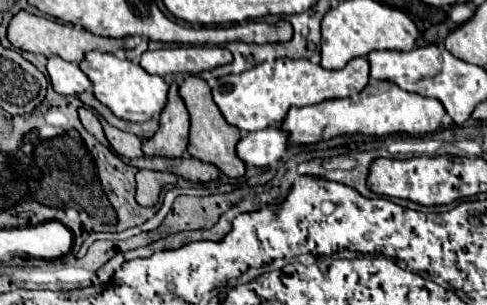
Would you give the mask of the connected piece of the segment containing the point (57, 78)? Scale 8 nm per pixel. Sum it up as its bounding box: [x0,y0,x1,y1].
[46,57,90,95]

